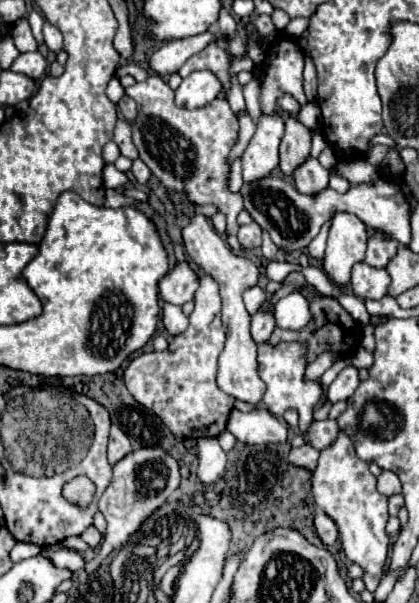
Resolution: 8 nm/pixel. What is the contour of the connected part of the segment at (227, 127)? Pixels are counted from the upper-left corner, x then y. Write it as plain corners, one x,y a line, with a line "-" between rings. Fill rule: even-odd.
151,72
145,82
137,82
133,86
125,88
125,94
131,96
139,106
139,116
133,122
133,144
139,150
139,158
149,166
153,176
167,190
183,192
183,196
187,196
187,200
191,200
191,204
195,204
195,206
205,206
205,204
217,206
219,212
223,212
227,216
227,234
237,234
239,224
235,218
243,208
243,196
233,194
229,190
229,174
231,174
229,152
235,146
237,136
239,136
239,120
233,114
229,102
225,98
215,98
207,106
201,106
195,110
179,108
175,104
175,92
155,72

